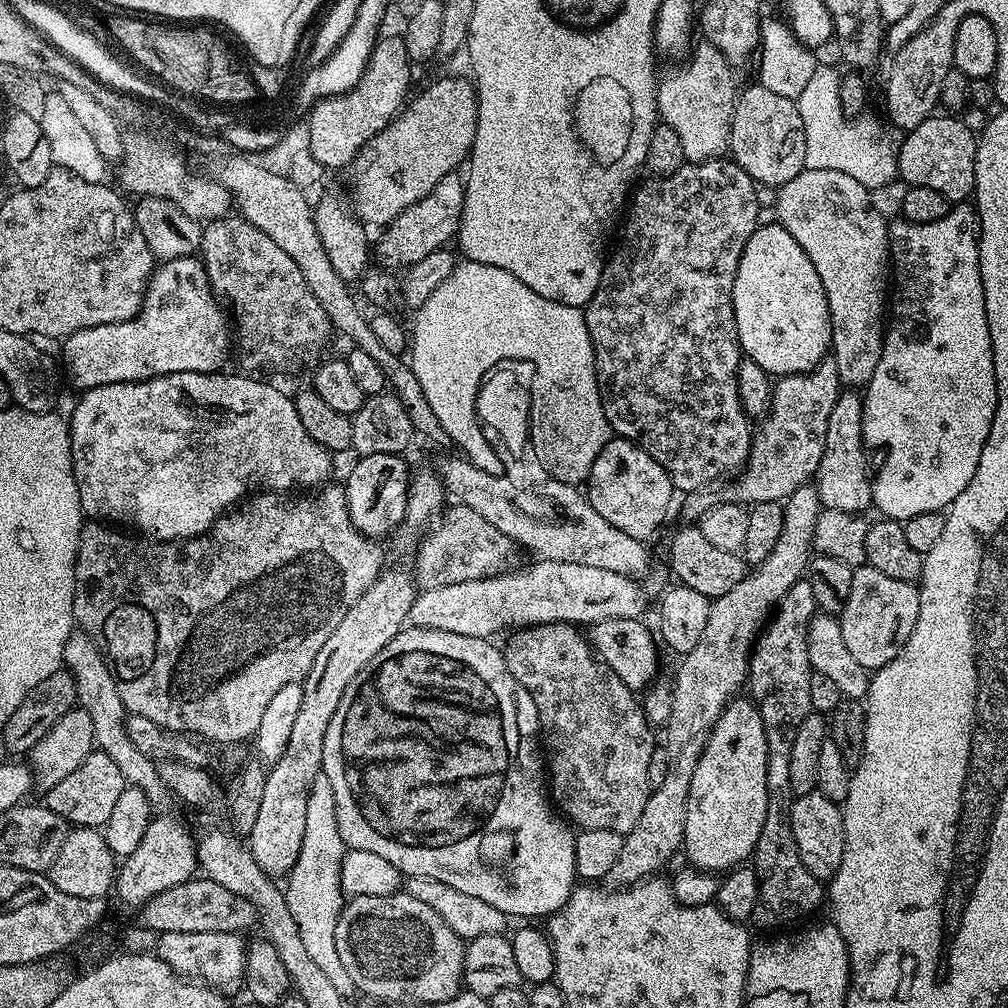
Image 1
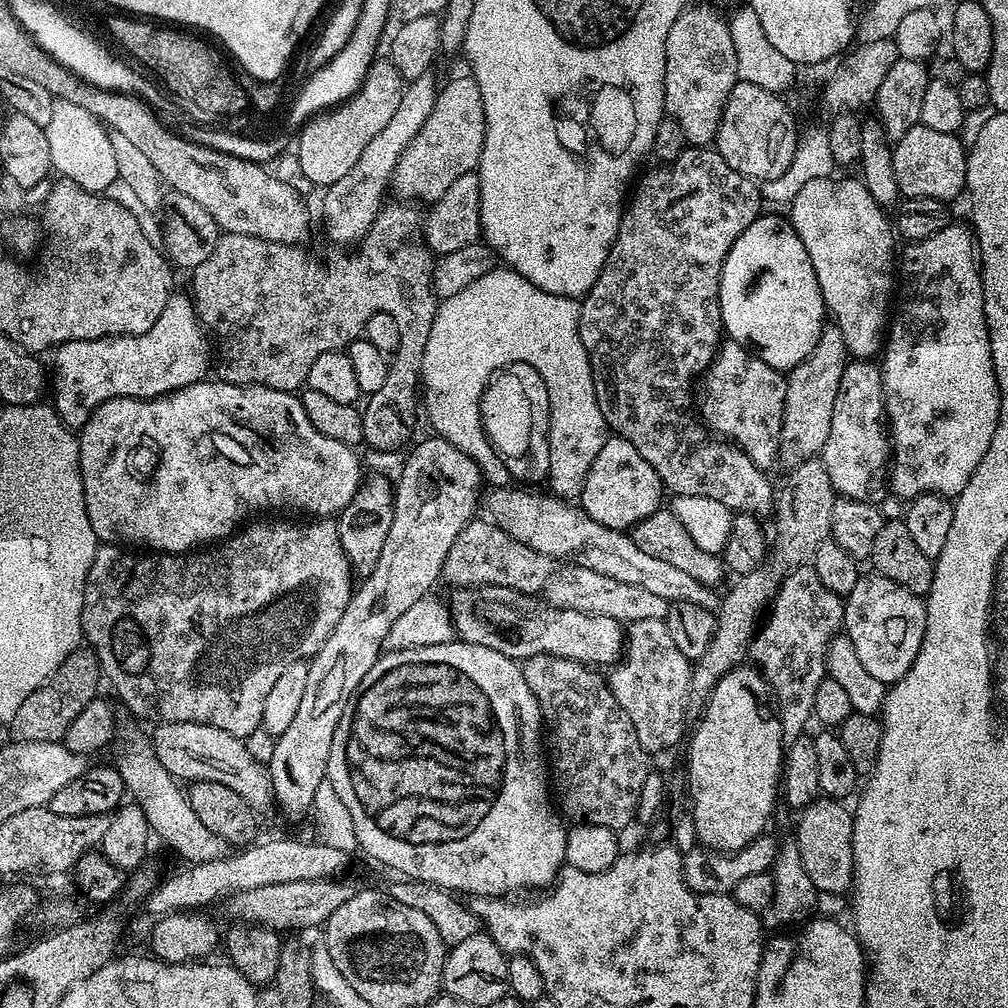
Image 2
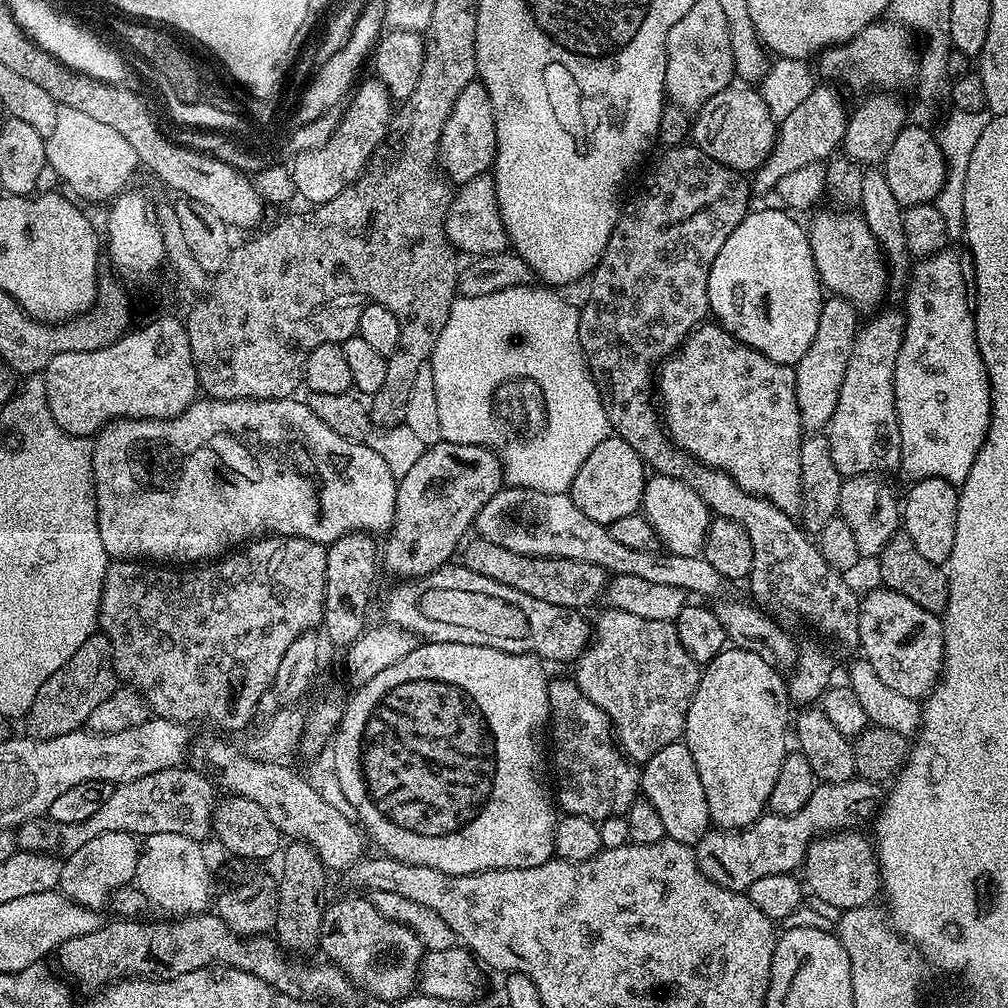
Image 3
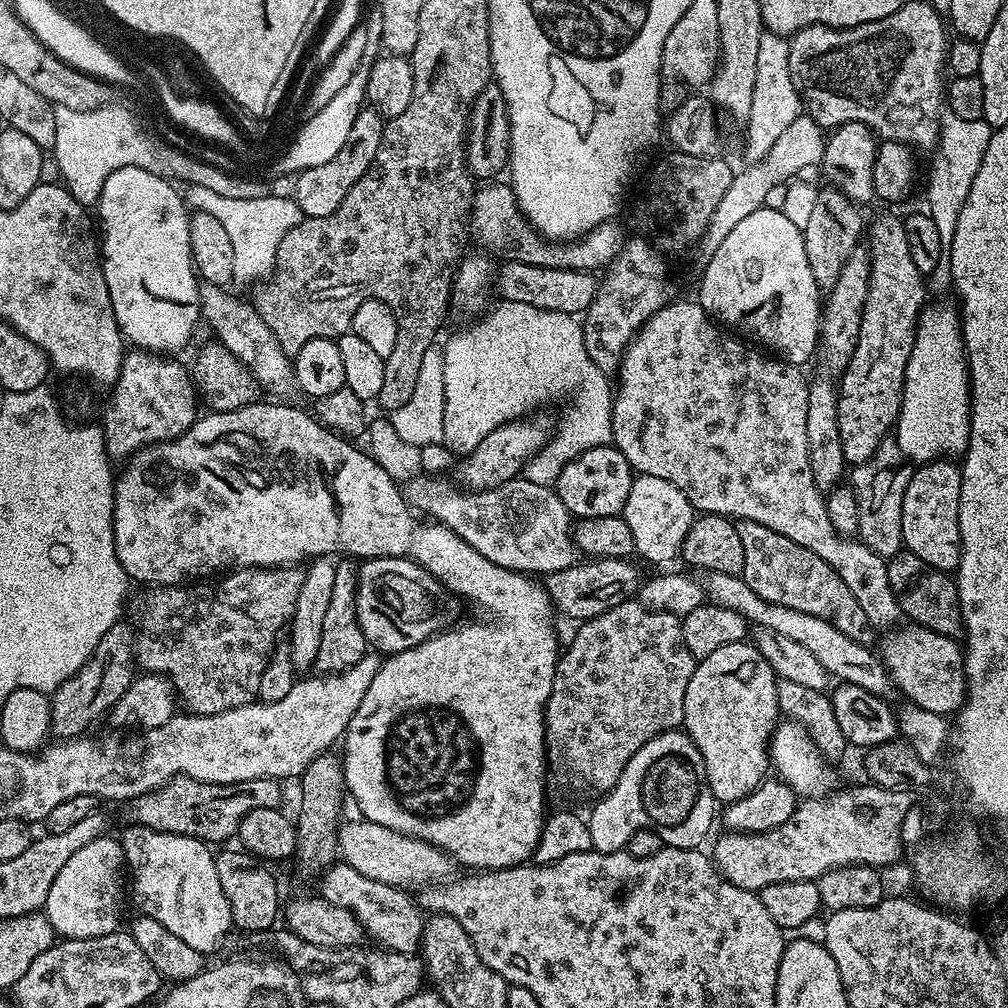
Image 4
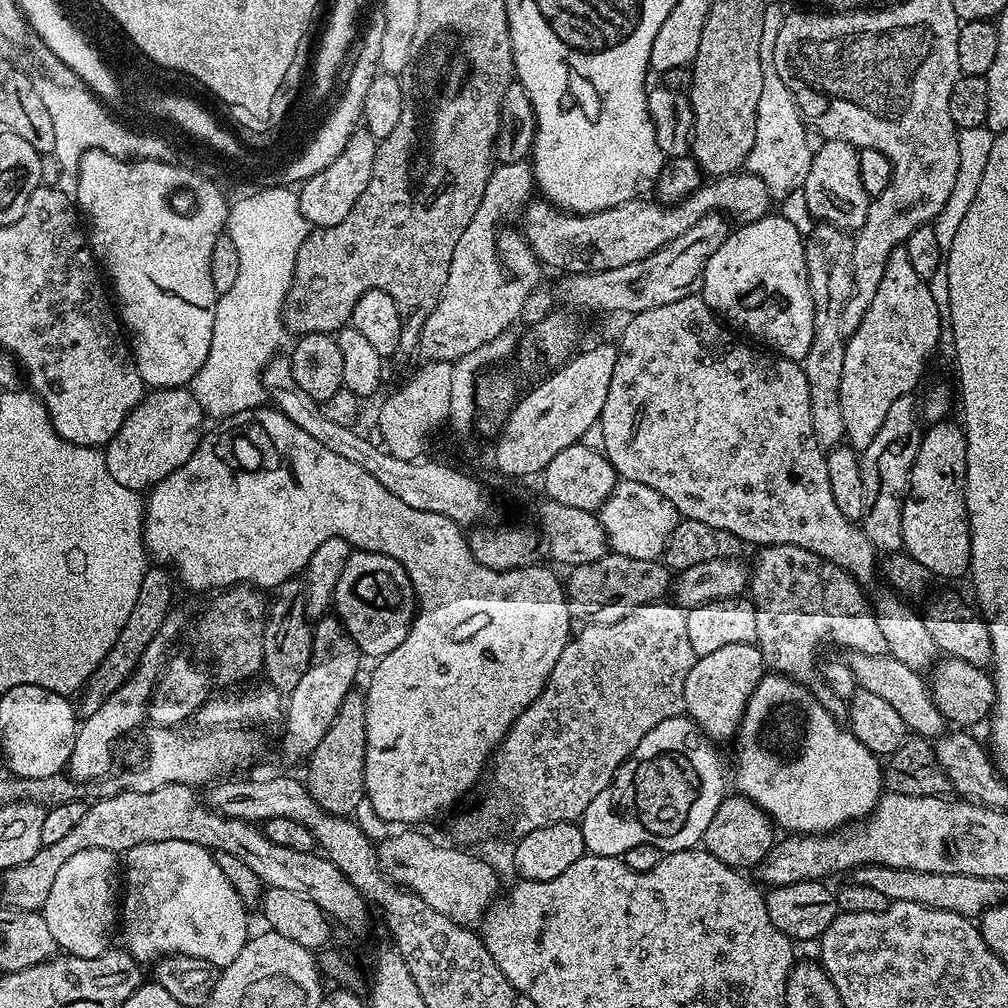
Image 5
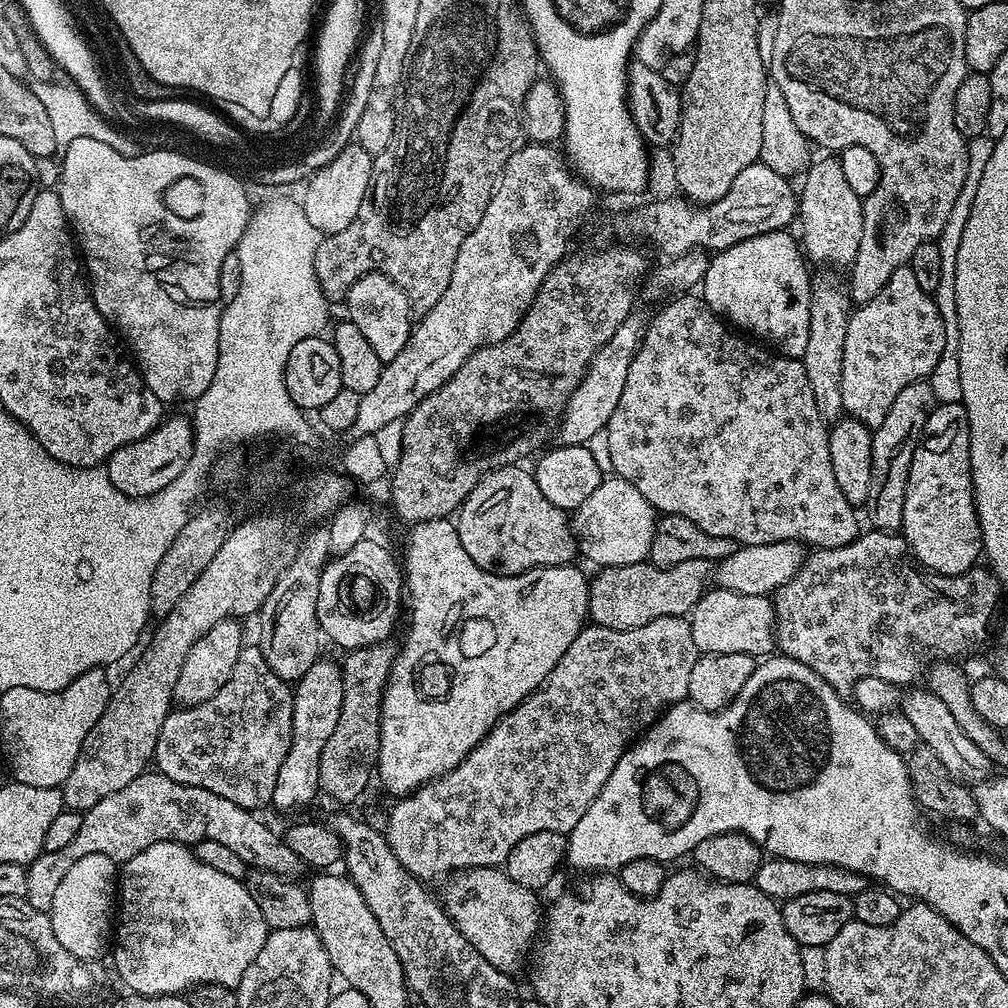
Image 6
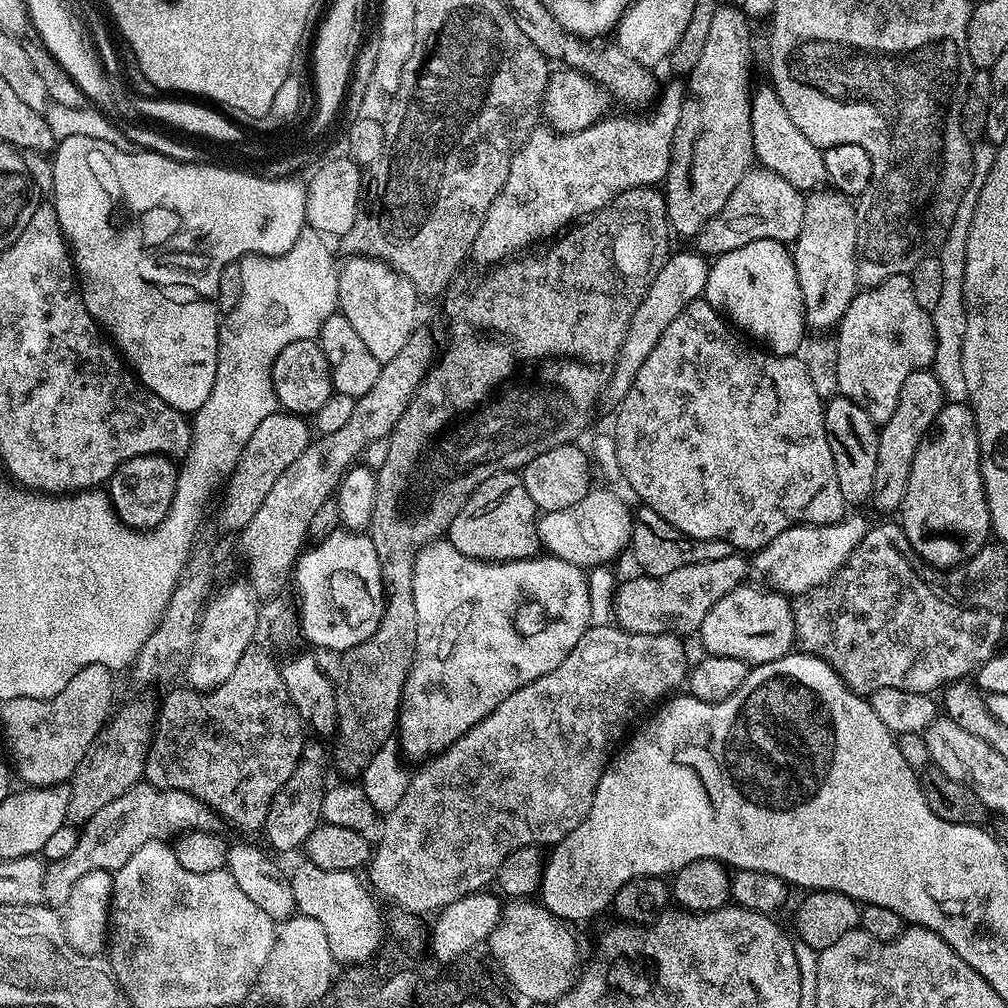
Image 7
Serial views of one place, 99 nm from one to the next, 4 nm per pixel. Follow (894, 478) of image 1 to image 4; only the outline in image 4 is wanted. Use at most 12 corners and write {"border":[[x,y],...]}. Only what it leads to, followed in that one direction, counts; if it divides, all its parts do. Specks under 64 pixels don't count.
{"border":[[962,317],[916,319],[894,439],[913,465],[963,457],[972,389]]}

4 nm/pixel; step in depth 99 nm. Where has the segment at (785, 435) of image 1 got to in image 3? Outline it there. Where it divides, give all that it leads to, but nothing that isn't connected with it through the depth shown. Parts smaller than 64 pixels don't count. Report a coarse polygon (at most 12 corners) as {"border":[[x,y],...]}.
{"border":[[829,295],[794,366],[800,423],[827,429],[858,313]]}

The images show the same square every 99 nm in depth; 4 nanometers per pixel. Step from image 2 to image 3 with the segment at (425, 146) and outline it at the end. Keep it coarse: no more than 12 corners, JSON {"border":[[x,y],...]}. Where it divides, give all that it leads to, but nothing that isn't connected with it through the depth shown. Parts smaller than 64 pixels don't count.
{"border":[[486,86],[458,94],[438,164],[453,185],[496,163],[494,106]]}

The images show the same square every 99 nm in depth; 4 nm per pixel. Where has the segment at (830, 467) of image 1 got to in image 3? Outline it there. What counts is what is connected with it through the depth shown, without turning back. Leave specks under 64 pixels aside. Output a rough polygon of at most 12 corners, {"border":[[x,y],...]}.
{"border":[[904,313],[857,331],[826,429],[844,478],[900,467]]}

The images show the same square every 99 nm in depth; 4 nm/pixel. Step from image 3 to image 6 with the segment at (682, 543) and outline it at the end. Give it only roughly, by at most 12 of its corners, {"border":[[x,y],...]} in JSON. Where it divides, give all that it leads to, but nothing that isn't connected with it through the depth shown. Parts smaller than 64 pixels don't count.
{"border":[[615,474],[575,509],[579,555],[643,564],[658,513]]}

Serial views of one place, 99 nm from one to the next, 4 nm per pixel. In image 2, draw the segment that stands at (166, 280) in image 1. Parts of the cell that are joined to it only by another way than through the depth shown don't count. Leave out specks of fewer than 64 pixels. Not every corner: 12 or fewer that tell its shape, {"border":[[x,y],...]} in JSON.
{"border":[[173,294],[137,336],[55,349],[54,407],[79,430],[102,402],[205,379],[210,340]]}

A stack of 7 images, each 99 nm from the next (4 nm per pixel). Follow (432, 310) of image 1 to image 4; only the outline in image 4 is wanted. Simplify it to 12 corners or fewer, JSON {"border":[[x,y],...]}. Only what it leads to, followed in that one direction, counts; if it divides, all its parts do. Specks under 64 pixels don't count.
{"border":[[500,300],[443,345],[442,444],[572,396],[526,469],[612,444],[577,317]]}

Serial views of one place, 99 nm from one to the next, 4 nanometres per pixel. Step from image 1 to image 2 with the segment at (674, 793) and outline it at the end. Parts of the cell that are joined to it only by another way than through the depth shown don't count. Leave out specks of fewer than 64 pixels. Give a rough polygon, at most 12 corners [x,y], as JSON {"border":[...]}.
{"border":[[818,458],[774,500],[764,563],[723,593],[690,696],[745,663],[760,611],[829,539],[838,497]]}

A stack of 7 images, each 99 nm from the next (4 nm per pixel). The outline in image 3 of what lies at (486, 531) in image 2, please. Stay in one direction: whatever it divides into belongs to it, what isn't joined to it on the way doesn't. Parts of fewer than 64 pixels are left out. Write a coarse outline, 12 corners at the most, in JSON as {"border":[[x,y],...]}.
{"border":[[476,538],[463,567],[530,598],[588,610],[605,595],[597,564],[514,554]]}

